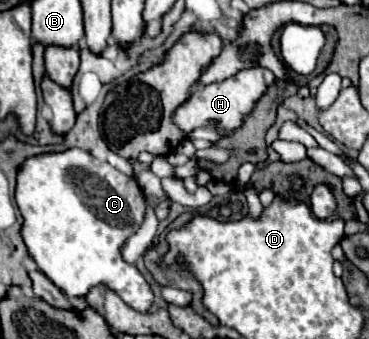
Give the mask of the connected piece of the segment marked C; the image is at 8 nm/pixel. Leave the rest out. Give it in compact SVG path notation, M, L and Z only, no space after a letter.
M64 149L58 153L40 153L24 159L16 173L16 205L22 213L20 235L28 247L28 253L36 261L38 269L68 297L78 299L94 285L108 285L116 291L126 305L136 311L148 311L152 305L152 289L140 275L136 265L128 265L122 259L120 247L140 227L144 219L144 193L134 177L124 175L106 161L96 159L84 149Z

